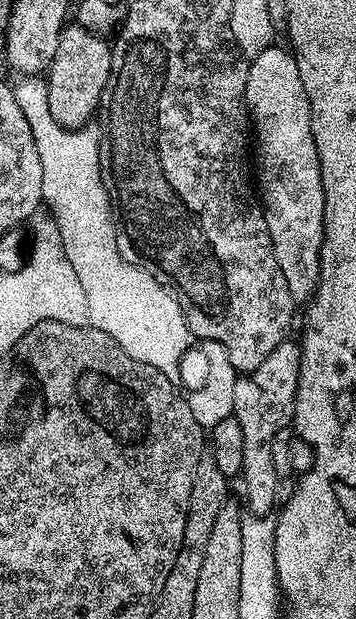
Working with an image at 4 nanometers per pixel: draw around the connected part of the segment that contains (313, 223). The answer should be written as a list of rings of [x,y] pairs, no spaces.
[[[272,46],[249,61],[246,110],[252,125],[253,143],[254,140],[258,143],[256,188],[266,214],[272,250],[276,254],[276,263],[284,273],[284,282],[288,282],[295,305],[302,306],[314,297],[320,278],[320,254],[324,242],[324,182],[320,174],[320,158],[316,154],[316,138],[312,138],[308,94],[304,90],[304,82],[300,82],[300,69],[296,66],[294,53],[285,47],[278,47]]]

